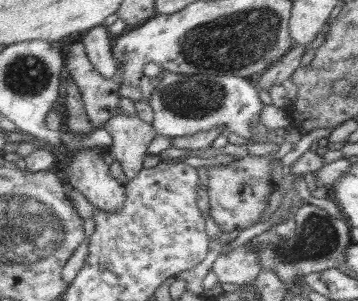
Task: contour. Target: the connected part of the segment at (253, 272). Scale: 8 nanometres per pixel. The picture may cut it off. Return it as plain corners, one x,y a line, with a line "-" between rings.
250,245
239,246
219,255
213,263
212,271
217,275
219,284
252,283
260,273
262,267
258,263
258,255

